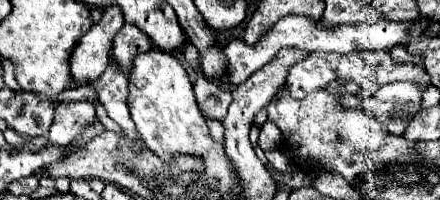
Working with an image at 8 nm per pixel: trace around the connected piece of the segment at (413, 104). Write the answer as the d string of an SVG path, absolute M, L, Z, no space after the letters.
M390 83L380 87L370 99L362 101L362 109L378 119L388 133L402 135L412 115L420 109L422 91L414 83Z

